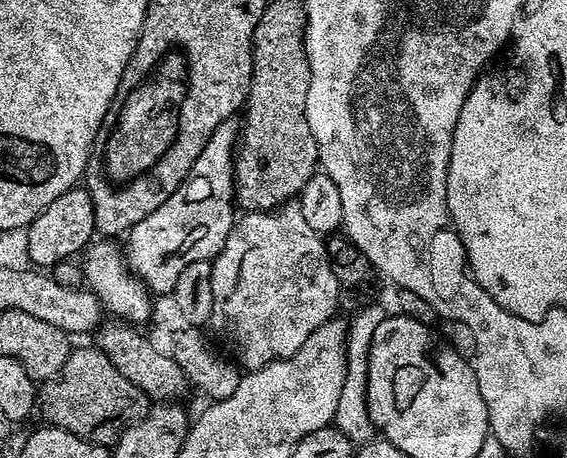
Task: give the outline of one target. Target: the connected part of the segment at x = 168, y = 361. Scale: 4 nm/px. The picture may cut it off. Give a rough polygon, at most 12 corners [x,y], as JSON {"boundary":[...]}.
{"boundary":[[104,321],[97,345],[155,402],[182,399],[185,372],[134,325]]}

